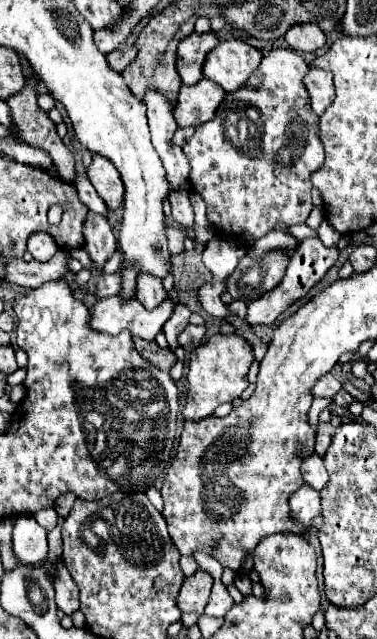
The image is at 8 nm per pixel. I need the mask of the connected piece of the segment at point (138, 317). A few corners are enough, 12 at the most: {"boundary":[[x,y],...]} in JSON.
{"boundary":[[117,295],[91,307],[89,327],[109,335],[129,329],[153,341],[171,317],[171,299],[147,311]]}

